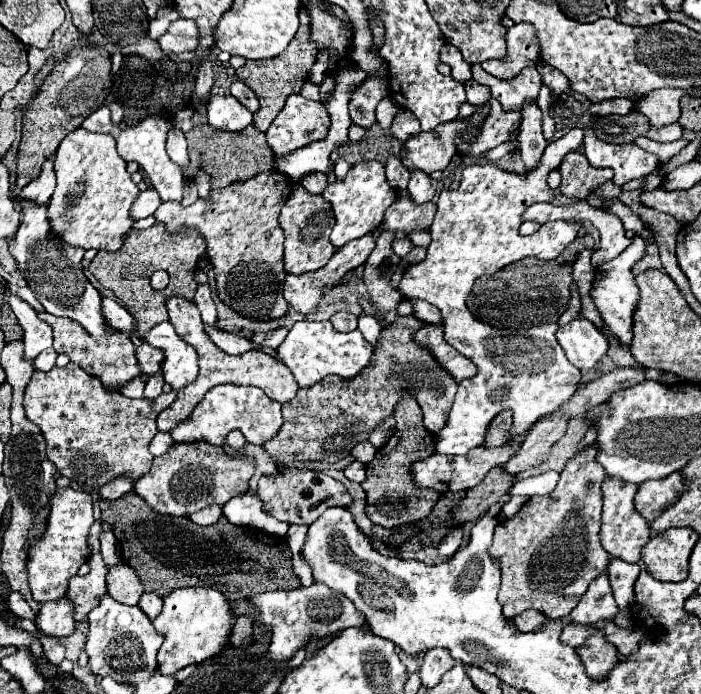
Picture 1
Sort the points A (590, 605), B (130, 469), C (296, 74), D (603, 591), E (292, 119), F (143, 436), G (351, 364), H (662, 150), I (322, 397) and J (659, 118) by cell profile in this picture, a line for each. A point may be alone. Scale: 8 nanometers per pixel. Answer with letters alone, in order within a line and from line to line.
A D
B F
C
E
G
H
I
J

